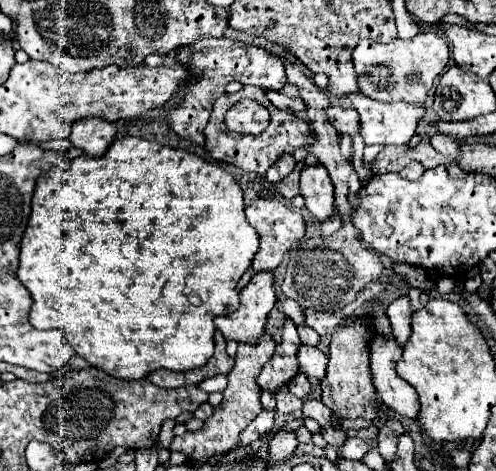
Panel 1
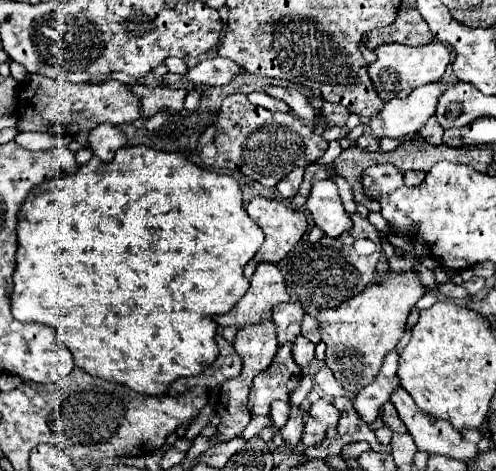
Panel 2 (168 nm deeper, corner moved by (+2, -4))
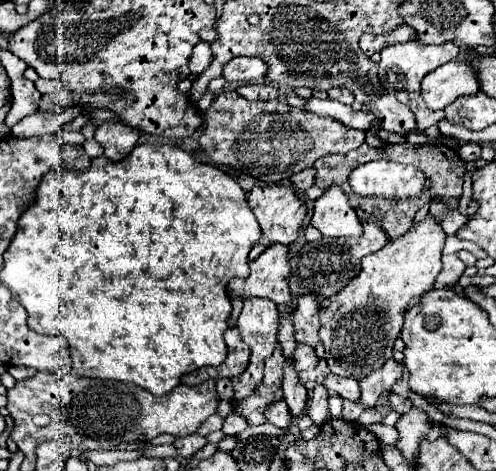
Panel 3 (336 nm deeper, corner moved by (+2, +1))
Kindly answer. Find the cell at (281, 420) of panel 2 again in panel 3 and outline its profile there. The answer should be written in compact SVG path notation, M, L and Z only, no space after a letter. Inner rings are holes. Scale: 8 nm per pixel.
M276 401L276 403L268 405L266 419L268 419L268 423L276 425L278 429L288 429L292 423L292 415L288 413L288 405L284 401Z

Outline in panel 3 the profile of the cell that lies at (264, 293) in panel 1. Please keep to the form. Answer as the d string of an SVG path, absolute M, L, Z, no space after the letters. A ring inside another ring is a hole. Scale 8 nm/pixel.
M270 245L256 261L250 261L248 279L232 279L228 285L230 295L236 297L266 297L276 305L288 305L292 293L288 287L290 275L290 247Z

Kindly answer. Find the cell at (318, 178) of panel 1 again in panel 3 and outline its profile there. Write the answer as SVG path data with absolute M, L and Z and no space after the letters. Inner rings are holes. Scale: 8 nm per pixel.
M330 187L314 207L312 225L324 237L360 237L362 223L340 187Z

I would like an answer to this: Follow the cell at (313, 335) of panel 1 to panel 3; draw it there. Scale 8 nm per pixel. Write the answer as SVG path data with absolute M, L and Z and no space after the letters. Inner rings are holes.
M302 343L296 347L294 361L296 361L298 371L308 371L308 369L314 369L318 365L318 357L316 357L314 349L308 345L302 345Z

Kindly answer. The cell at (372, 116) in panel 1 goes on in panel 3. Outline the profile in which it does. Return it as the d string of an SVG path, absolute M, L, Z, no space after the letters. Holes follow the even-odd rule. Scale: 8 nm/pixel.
M450 61L428 73L422 81L422 95L430 109L444 109L462 95L476 95L480 83L466 61Z

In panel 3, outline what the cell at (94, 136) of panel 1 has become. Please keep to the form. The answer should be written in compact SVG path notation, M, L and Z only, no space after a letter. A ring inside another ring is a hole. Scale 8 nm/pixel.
M120 121L102 123L96 129L96 141L104 147L104 155L112 161L122 161L136 147L140 131Z

